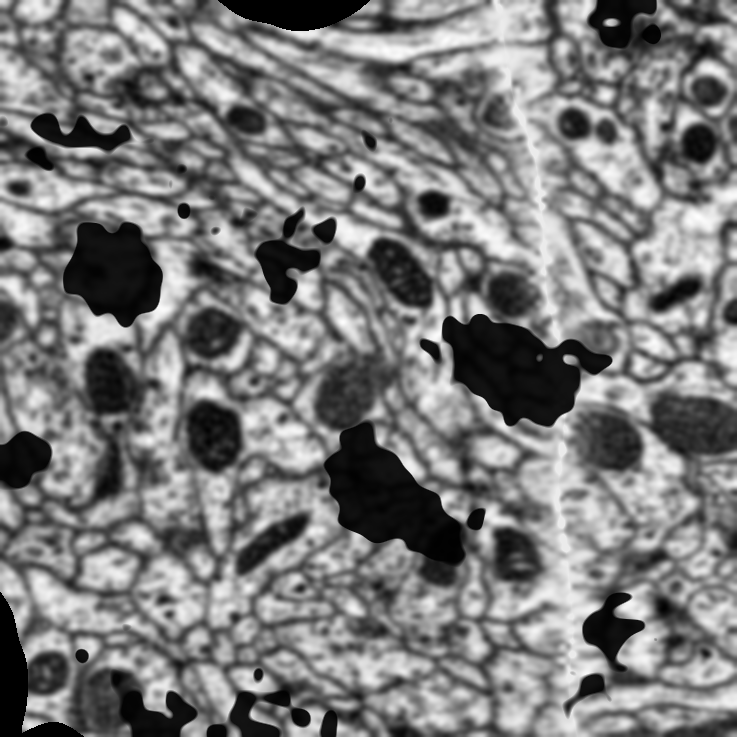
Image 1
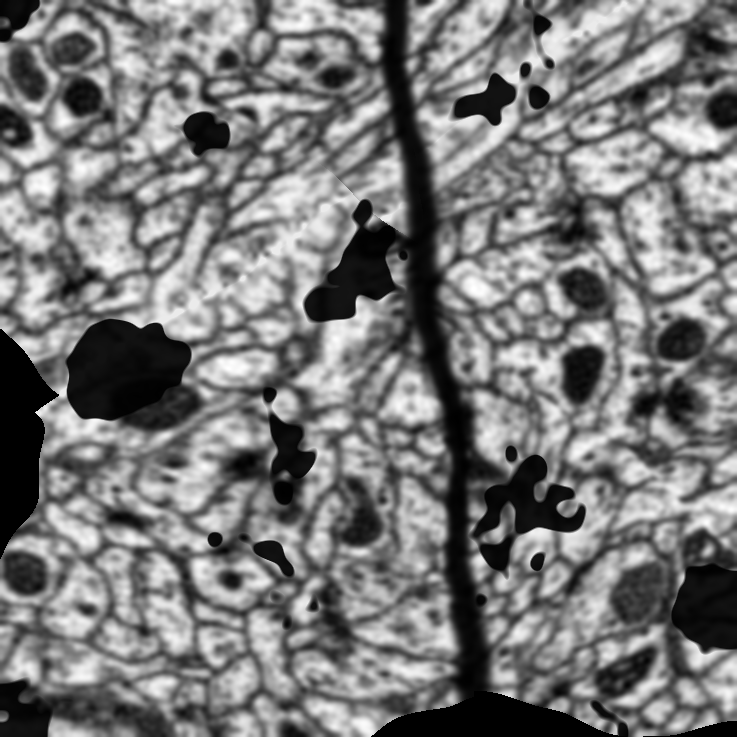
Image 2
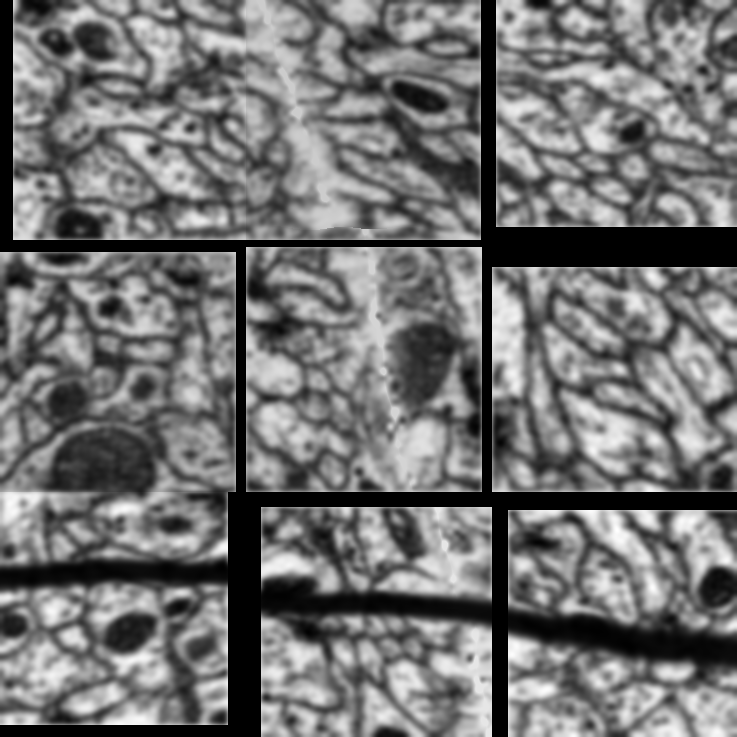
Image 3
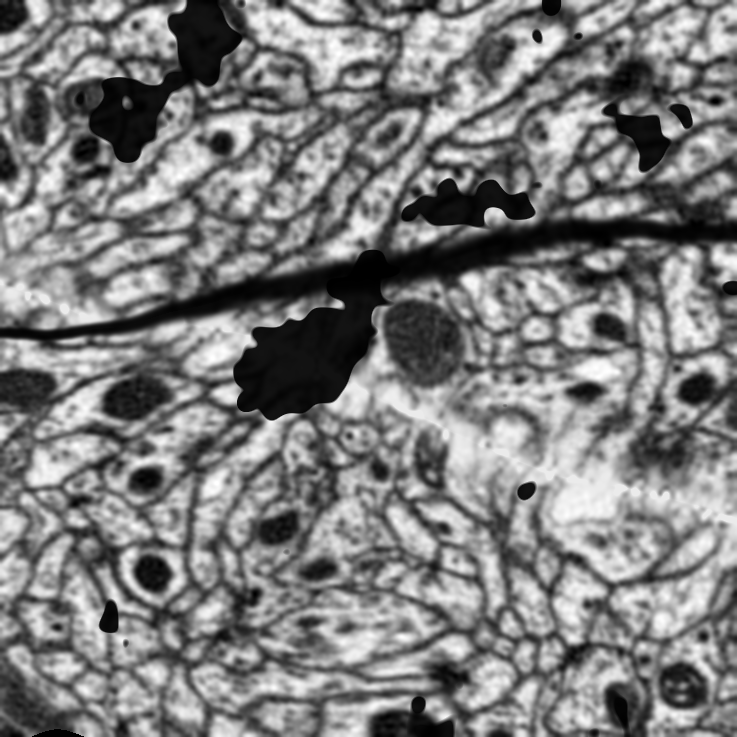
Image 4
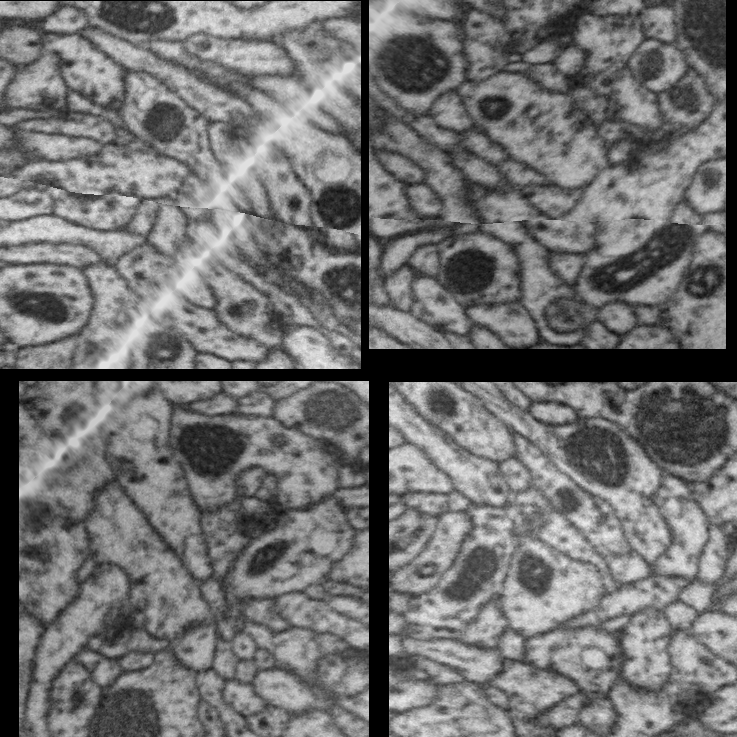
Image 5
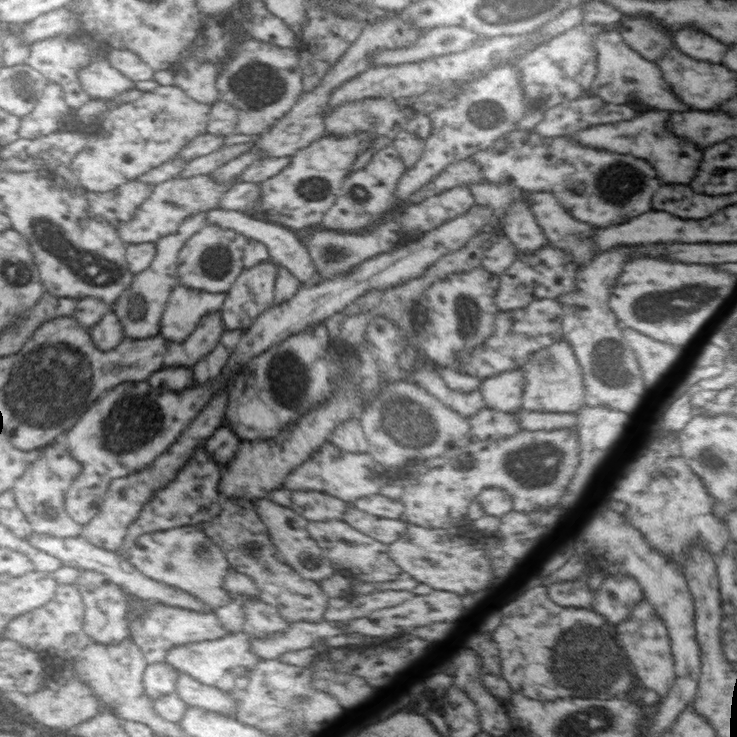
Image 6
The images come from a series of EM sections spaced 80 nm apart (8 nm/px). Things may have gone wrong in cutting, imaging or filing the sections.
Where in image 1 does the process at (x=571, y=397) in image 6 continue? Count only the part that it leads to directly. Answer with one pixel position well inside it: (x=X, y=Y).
(x=214, y=333)

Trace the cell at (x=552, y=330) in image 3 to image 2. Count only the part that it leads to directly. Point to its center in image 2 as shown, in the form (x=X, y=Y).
(x=271, y=329)

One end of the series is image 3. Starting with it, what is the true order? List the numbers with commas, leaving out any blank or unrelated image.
3, 4, 2, 1, 5, 6

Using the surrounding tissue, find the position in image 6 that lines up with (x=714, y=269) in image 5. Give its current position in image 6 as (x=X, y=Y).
(x=1, y=259)

